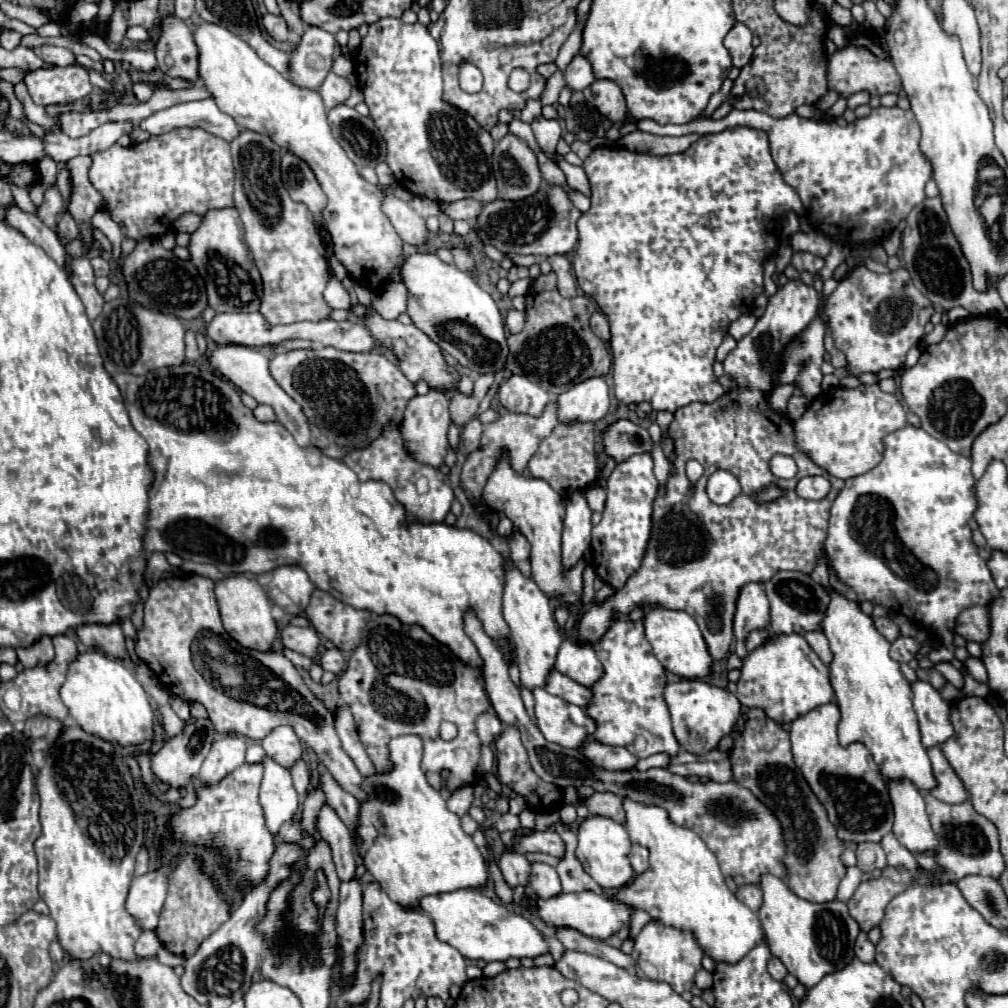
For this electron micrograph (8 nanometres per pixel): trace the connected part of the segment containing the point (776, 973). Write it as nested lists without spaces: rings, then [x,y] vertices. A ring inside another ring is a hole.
[[[771,956],[771,958],[769,958],[767,968],[769,968],[769,974],[771,974],[775,980],[779,980],[779,982],[787,976],[787,968],[785,968],[785,966],[783,966],[783,962],[781,962],[779,958],[775,958],[775,956]]]

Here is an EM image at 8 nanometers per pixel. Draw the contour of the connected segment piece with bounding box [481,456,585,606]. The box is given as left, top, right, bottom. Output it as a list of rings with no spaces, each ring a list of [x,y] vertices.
[[[505,456],[499,458],[495,472],[489,476],[487,486],[483,490],[483,502],[491,506],[495,512],[507,516],[513,526],[517,526],[531,544],[531,578],[535,584],[549,596],[557,598],[565,604],[575,604],[583,596],[583,570],[585,566],[563,568],[561,562],[561,532],[563,532],[563,518],[565,518],[565,500],[543,480],[529,478],[517,474]]]

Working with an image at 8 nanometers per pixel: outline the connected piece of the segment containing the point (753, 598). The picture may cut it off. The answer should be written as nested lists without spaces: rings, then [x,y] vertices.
[[[747,584],[739,592],[737,612],[735,612],[735,652],[739,656],[747,654],[745,640],[749,632],[763,630],[769,626],[769,600],[761,584]]]

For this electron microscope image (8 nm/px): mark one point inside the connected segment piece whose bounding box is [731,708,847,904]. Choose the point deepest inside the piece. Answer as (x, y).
(761, 758)

